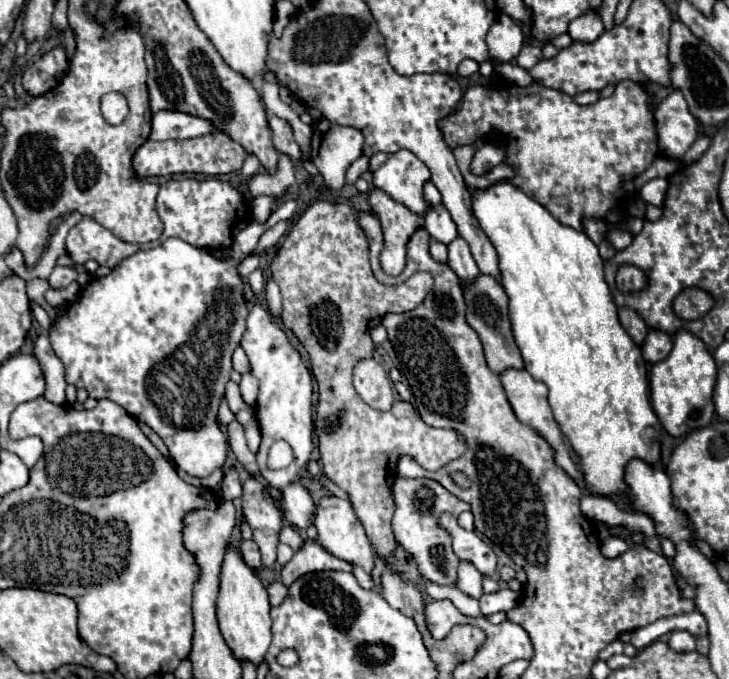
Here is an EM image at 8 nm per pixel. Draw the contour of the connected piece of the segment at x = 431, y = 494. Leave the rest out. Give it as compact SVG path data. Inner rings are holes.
M399 477L393 485L393 497L395 497L395 515L393 515L393 531L395 537L403 537L403 541L409 541L409 555L413 561L417 561L419 573L437 583L437 585L449 585L453 587L457 583L457 565L459 557L451 549L451 537L445 533L445 529L439 527L441 513L459 515L463 511L469 511L471 507L451 495L445 487L437 485L437 481L431 479L403 479Z

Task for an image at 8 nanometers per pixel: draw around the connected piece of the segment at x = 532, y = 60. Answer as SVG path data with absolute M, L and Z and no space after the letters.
M523 45L519 57L517 57L517 63L523 67L523 69L531 69L537 61L541 61L543 55L541 55L541 47L539 45Z

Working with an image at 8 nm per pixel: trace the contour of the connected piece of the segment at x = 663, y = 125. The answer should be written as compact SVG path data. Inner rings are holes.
M675 89L655 107L659 149L663 155L681 159L699 135L697 119L689 113L681 89Z

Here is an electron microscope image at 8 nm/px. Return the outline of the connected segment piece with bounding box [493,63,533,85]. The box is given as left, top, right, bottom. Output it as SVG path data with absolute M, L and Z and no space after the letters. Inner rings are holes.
M493 63L493 67L497 71L501 71L511 83L519 83L519 85L529 85L533 79L529 77L527 71L523 71L519 65L513 63Z

